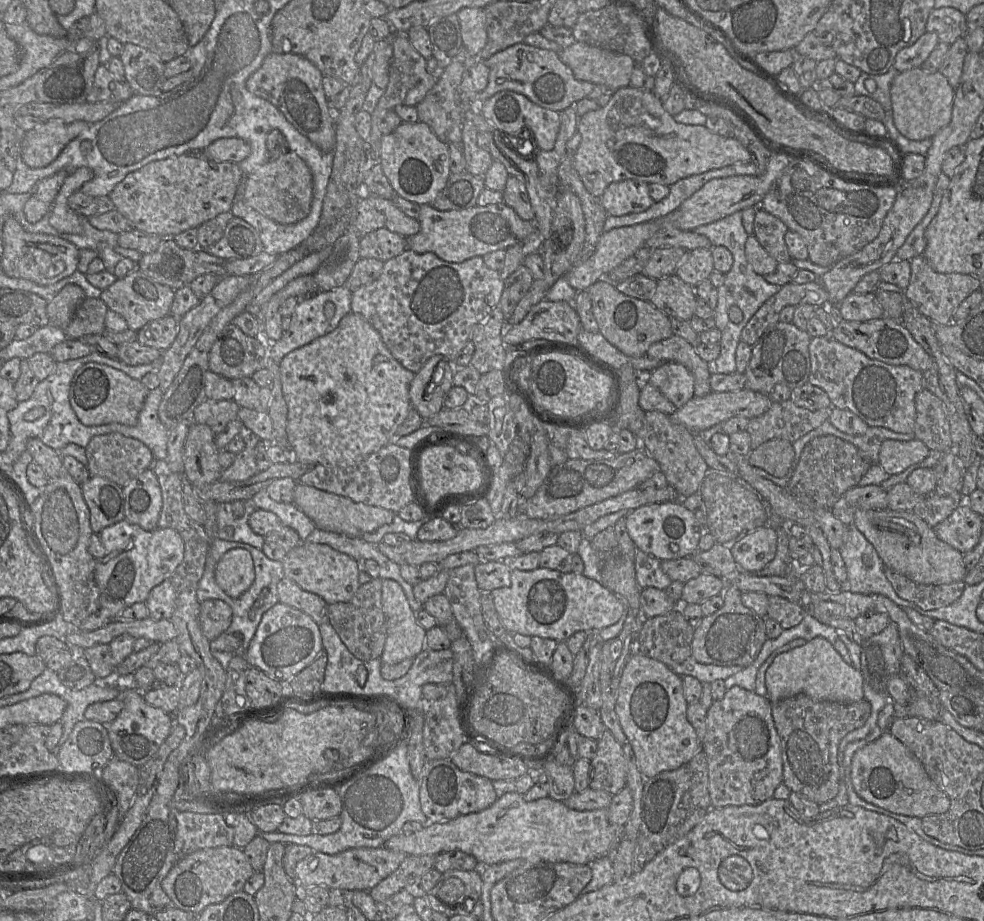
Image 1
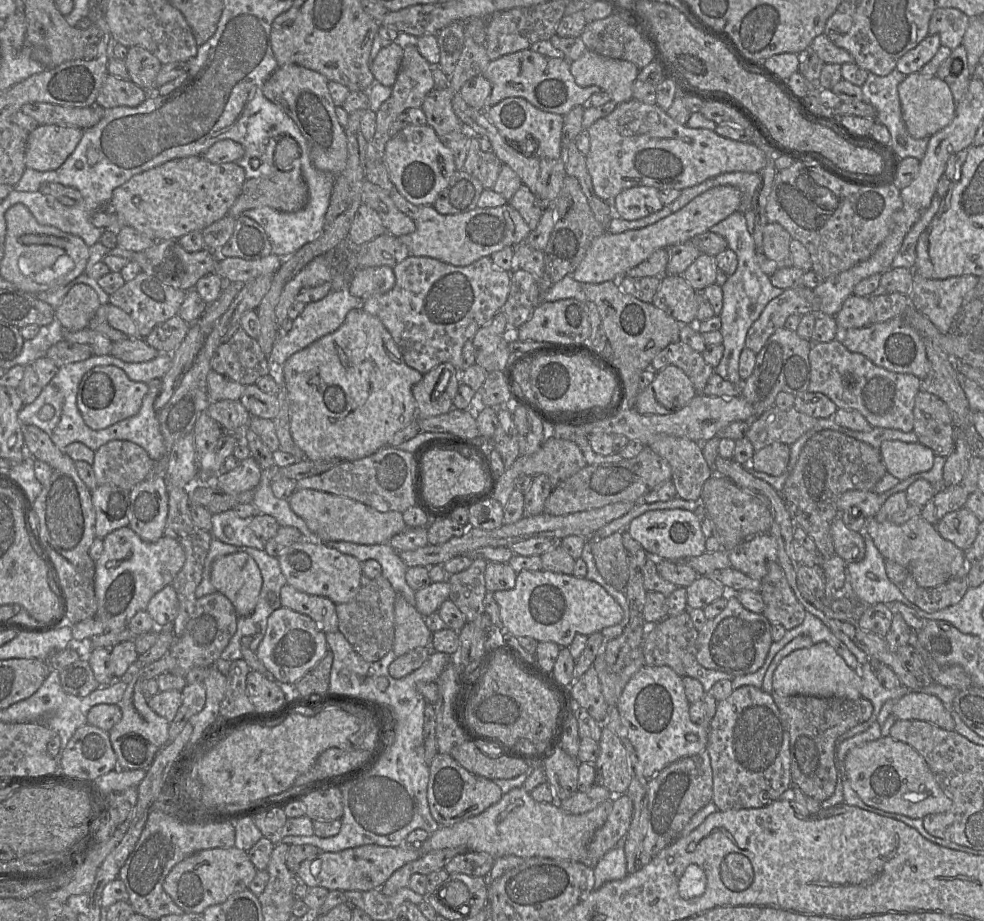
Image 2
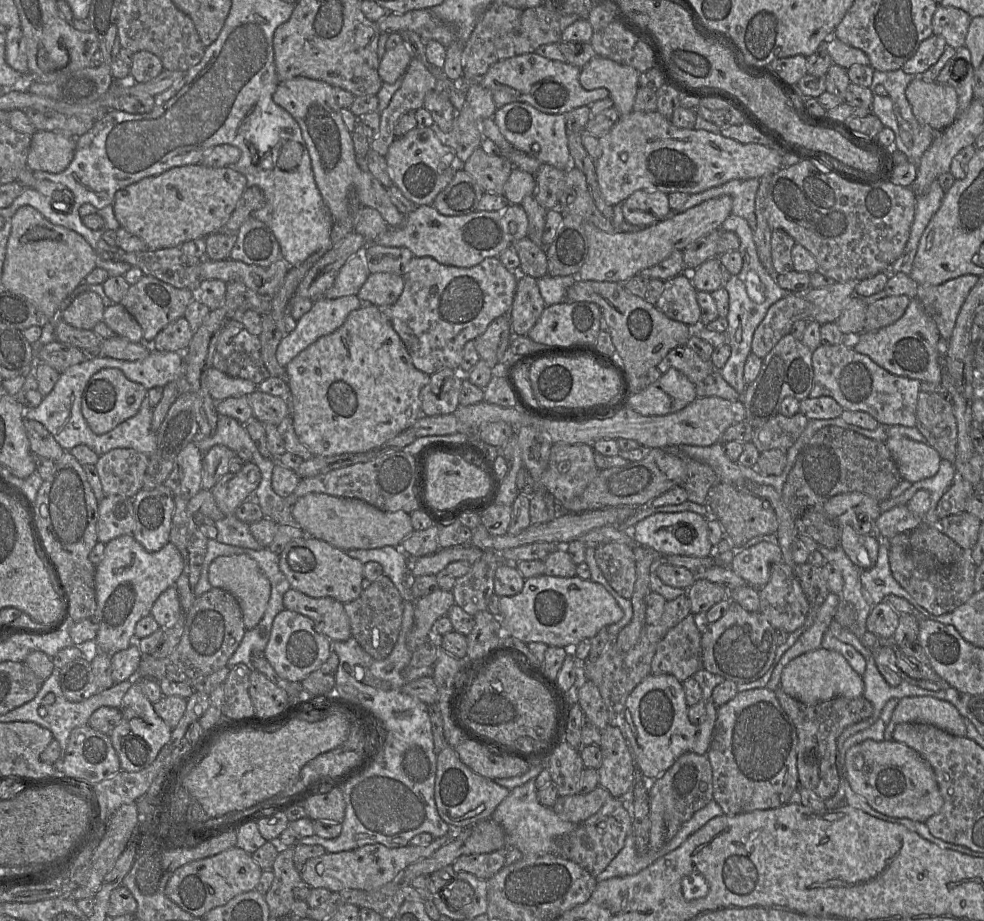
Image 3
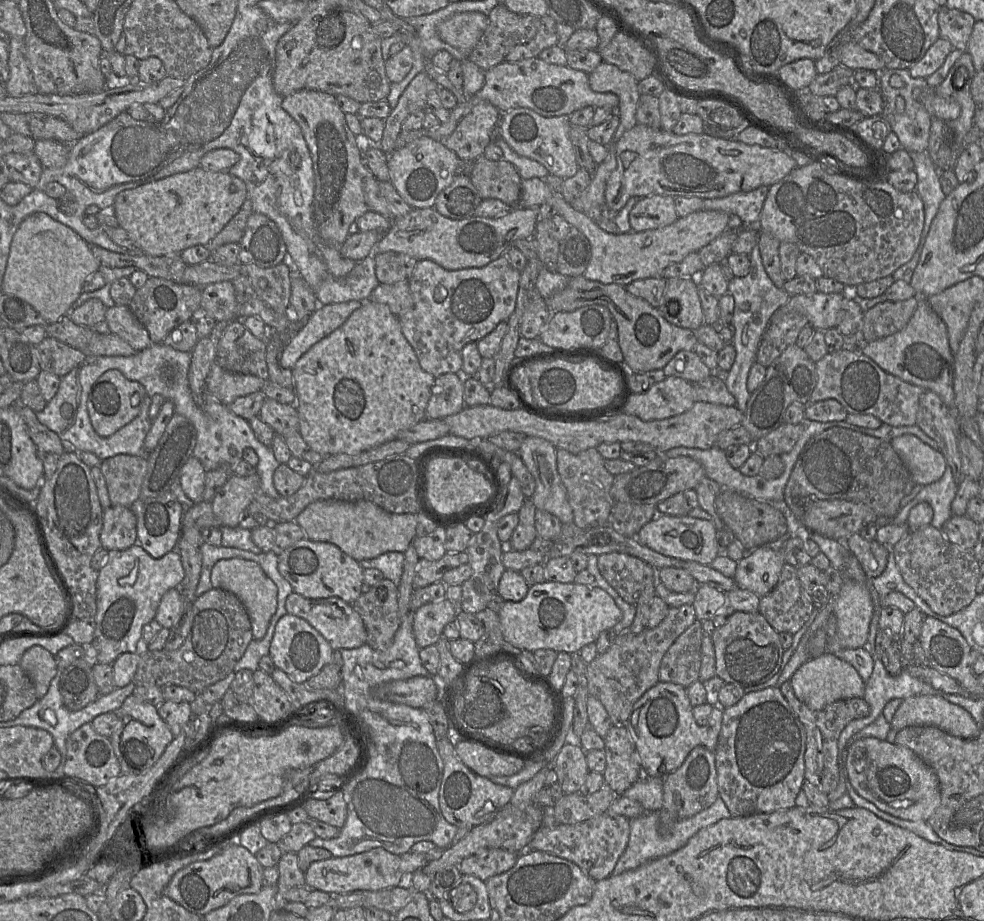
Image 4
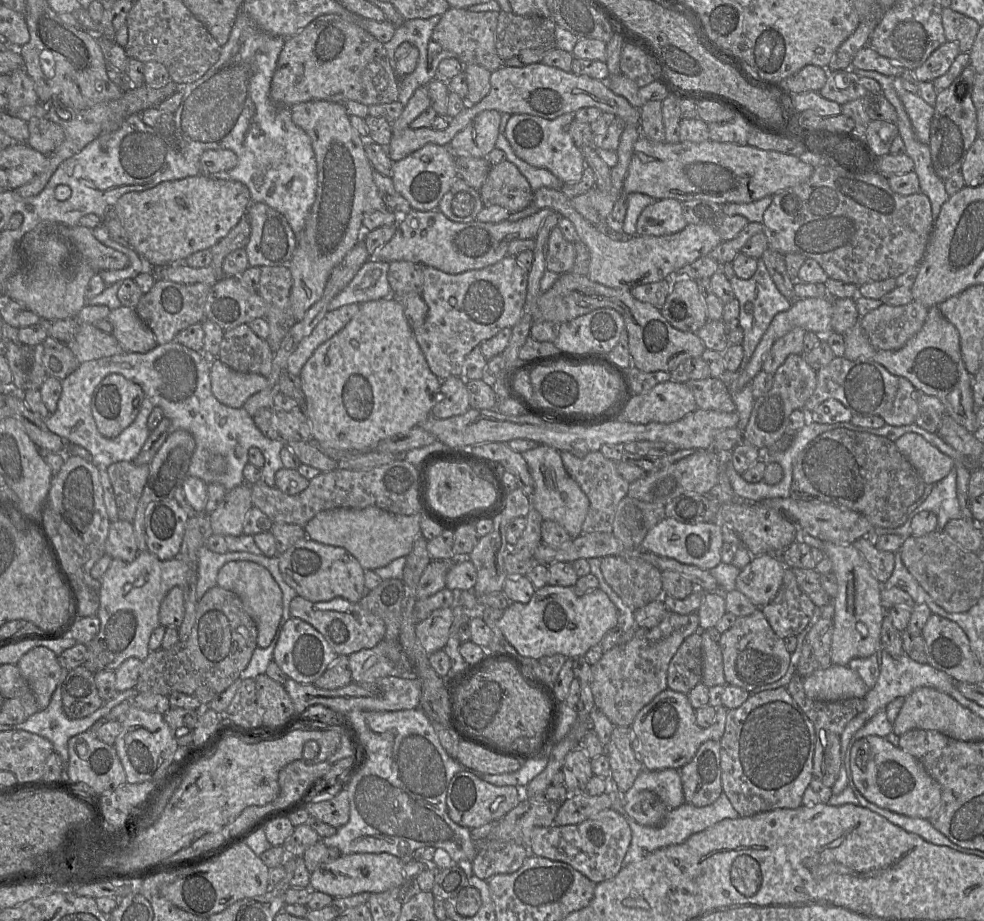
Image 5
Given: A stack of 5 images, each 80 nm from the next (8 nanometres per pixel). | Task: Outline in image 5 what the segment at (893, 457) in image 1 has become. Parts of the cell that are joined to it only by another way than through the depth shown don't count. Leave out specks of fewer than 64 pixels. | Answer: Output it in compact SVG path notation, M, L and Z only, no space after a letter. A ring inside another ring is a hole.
M906 433L895 441L900 453L918 471L926 484L935 484L955 468L955 461L916 433Z

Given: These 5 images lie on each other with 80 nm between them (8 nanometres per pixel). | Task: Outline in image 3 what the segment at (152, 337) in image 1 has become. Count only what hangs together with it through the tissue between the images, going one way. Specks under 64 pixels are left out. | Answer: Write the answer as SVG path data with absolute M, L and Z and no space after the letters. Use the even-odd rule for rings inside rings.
M182 317L161 330L151 342L151 348L158 351L184 353L193 334L189 322Z

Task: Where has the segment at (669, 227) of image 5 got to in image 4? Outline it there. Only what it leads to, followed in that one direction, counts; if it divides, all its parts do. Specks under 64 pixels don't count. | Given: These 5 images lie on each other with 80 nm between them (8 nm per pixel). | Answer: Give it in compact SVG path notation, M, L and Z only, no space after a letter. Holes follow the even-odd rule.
M668 195L642 197L629 213L629 222L634 232L662 228L677 219L674 197Z

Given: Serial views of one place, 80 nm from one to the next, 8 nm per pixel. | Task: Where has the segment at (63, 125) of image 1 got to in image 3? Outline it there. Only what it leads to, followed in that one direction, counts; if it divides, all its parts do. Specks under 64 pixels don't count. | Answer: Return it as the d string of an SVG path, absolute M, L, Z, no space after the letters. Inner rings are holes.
M36 131L26 161L32 171L61 173L74 158L76 139L60 132Z

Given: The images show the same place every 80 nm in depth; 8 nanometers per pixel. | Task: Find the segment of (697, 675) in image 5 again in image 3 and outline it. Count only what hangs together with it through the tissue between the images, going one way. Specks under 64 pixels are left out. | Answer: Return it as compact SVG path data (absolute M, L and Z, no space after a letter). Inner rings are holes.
M690 613L658 643L651 673L673 675L683 683L701 668L701 632Z

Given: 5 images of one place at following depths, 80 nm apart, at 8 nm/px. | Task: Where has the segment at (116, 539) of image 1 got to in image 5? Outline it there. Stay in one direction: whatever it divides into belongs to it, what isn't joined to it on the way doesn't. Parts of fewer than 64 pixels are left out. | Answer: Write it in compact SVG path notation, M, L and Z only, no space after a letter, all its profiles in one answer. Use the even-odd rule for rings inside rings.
M149 551L138 552L132 562L112 558L100 579L99 609L100 629L87 644L84 666L92 673L115 671L126 659L135 657L144 661L148 654L150 636L159 623L159 609L163 598L175 586L182 587L188 565L178 557L160 560Z

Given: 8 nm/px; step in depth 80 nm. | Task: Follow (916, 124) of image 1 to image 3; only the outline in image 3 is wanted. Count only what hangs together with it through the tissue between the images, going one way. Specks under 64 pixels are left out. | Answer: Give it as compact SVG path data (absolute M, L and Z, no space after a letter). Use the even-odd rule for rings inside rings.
M915 79L907 86L905 95L916 120L920 124L930 126L935 132L941 132L958 117L958 98L951 86L941 85L937 81Z

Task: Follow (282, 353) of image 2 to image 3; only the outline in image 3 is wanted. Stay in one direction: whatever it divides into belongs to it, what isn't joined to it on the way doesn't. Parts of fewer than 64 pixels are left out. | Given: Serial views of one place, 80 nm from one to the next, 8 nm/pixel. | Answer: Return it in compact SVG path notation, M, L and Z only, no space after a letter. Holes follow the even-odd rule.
M357 295L314 301L312 308L297 321L295 329L280 341L276 351L278 363L285 367L317 339L342 326L349 313L362 305Z

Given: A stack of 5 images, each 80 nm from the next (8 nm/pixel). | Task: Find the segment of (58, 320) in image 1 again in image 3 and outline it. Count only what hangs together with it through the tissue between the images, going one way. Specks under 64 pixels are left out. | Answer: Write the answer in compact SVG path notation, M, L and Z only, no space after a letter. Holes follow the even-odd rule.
M83 292L59 313L59 317L75 328L93 330L99 322L103 321L104 311L102 299L97 293Z

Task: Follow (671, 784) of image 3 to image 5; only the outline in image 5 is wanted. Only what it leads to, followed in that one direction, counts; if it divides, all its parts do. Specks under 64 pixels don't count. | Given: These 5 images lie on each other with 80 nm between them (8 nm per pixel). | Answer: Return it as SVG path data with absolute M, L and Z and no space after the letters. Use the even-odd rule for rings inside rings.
M708 740L704 742L689 763L680 770L685 803L695 807L713 804L722 794L720 742Z

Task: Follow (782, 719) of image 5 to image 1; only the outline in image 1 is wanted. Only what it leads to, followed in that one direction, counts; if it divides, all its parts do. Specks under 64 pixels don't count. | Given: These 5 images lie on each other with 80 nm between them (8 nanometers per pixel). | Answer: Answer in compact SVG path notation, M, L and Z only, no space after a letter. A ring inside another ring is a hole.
M733 686L722 699L713 701L707 709L706 734L700 750L705 753L708 762L708 791L714 808L760 804L773 798L775 789L782 784L781 740L772 718L771 702L754 691Z

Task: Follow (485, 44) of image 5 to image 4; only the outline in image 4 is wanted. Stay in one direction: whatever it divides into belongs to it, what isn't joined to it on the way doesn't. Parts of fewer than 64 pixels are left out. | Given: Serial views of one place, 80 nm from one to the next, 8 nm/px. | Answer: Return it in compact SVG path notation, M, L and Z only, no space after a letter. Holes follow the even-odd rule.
M462 12L438 24L437 34L443 42L460 50L468 58L488 23L488 16L483 13Z

